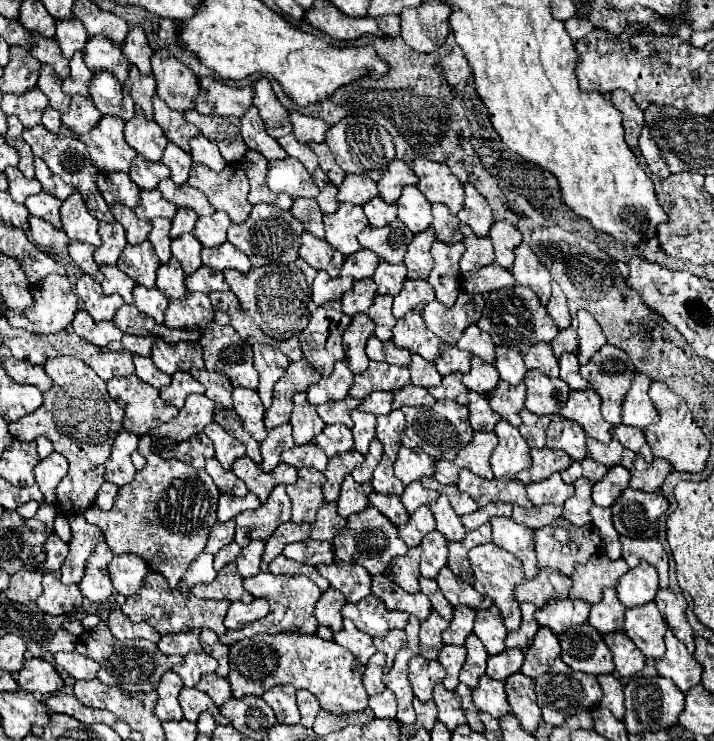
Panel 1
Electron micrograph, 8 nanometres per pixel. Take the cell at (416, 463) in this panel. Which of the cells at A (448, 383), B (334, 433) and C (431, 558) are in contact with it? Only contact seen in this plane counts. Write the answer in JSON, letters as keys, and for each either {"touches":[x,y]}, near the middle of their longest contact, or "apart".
{"A":"apart","B":"apart","C":"apart"}

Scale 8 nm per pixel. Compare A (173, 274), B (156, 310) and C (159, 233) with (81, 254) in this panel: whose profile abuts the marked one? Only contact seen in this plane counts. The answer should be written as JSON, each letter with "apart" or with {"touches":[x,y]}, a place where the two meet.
{"A":"apart","B":"apart","C":"apart"}

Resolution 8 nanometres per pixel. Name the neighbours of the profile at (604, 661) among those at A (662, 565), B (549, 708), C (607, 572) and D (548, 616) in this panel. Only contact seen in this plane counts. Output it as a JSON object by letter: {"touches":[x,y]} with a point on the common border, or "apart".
{"A":"apart","B":{"touches":[575,669]},"C":"apart","D":{"touches":[572,626]}}

